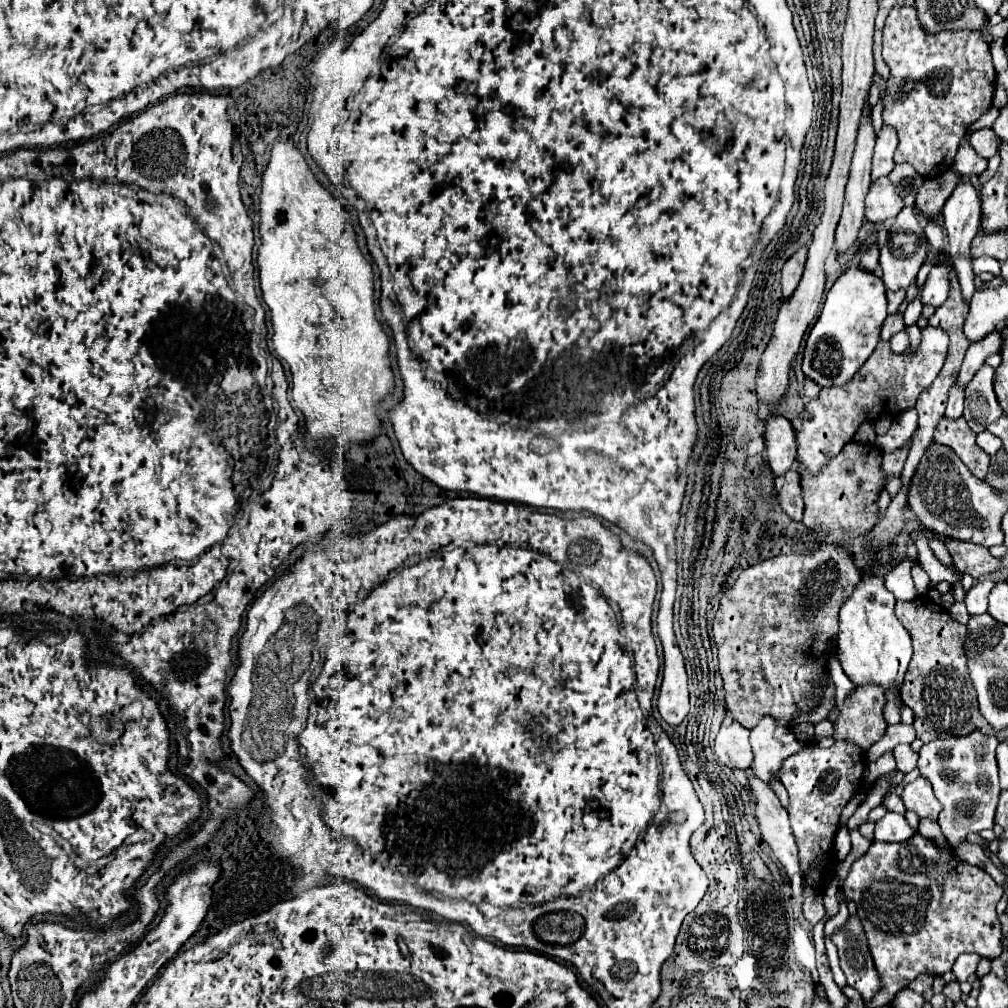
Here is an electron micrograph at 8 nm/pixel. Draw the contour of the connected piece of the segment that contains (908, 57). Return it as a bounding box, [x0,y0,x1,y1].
[882,6,996,178]

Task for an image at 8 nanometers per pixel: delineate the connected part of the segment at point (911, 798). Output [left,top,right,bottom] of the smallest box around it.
[902,776,942,820]

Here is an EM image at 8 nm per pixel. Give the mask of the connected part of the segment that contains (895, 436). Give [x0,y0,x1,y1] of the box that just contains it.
[875,408,917,453]

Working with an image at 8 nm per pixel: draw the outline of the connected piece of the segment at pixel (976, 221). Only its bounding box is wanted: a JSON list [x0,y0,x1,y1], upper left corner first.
[942,182,980,302]

